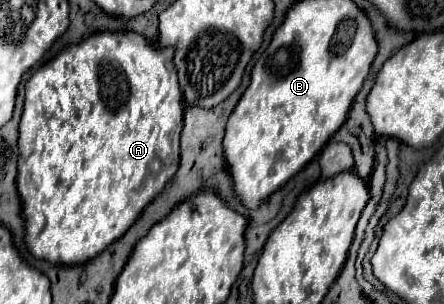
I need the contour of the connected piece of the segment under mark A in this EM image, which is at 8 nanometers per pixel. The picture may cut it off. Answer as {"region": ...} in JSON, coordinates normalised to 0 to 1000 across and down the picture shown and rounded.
{"region":[[[216,105],[189,125],[180,145],[149,158],[126,197],[95,217],[59,270],[54,368],[45,388],[41,454],[41,638],[50,651],[50,704],[59,730],[59,809],[63,822],[117,868],[171,875],[221,842],[239,809],[261,796],[320,704],[320,691],[369,625],[374,599],[396,572],[405,546],[405,434],[410,434],[410,303],[392,224],[392,158],[347,158],[329,125],[302,105]]]}

